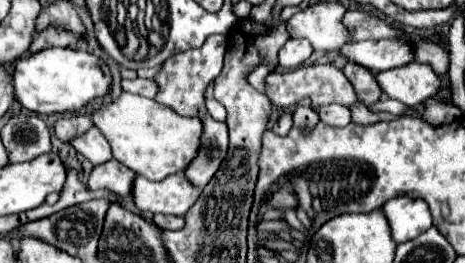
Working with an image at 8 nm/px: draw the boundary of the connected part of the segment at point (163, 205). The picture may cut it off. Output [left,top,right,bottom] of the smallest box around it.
[132,174,200,216]

